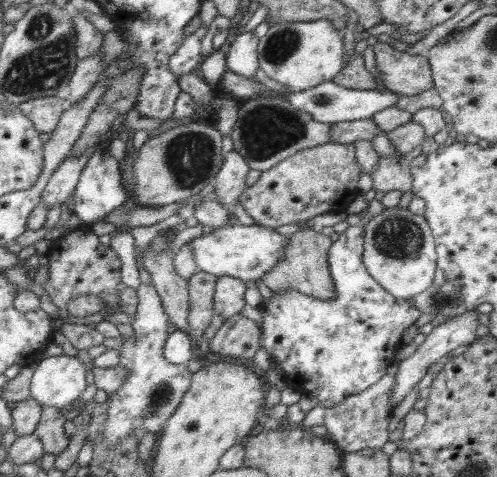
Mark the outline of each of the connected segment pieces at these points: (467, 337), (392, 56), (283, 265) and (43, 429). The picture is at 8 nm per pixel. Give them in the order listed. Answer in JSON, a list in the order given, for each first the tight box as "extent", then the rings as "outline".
[{"extent":[390,311,478,408],"outline":[[[467,311],[465,314],[456,315],[454,319],[435,326],[432,332],[426,336],[425,341],[418,346],[414,354],[399,361],[392,368],[396,378],[396,385],[394,385],[394,391],[390,393],[390,406],[394,408],[400,404],[406,398],[406,395],[411,392],[412,386],[416,386],[416,382],[420,382],[420,379],[424,378],[428,368],[434,362],[438,362],[442,356],[448,355],[452,350],[456,350],[458,346],[462,344],[470,345],[474,342],[478,338],[476,335],[478,325],[477,314],[474,311]]]},{"extent":[372,38,435,96],"outline":[[[381,38],[372,48],[380,79],[393,92],[414,96],[435,88],[426,57],[398,51],[387,38]]]},{"extent":[262,228,334,302],"outline":[[[305,228],[304,231],[296,232],[290,236],[289,246],[282,260],[268,270],[262,276],[262,282],[273,292],[282,290],[296,290],[299,293],[310,295],[312,298],[320,298],[325,302],[331,302],[334,298],[334,281],[328,267],[328,253],[332,247],[332,240],[328,236],[323,236],[320,232],[315,232],[312,228]]]},{"extent":[32,407,70,457],"outline":[[[41,407],[41,419],[32,435],[42,442],[45,453],[57,457],[68,447],[70,437],[64,433],[65,421],[60,409]]]}]

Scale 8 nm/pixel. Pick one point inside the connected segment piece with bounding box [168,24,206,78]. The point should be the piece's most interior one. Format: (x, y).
(185, 59)

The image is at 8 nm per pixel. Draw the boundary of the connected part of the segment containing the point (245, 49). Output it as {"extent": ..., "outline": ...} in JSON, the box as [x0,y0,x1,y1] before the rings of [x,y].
{"extent":[226,32,259,78],"outline":[[[253,32],[238,34],[226,56],[227,69],[244,78],[255,78],[259,68],[258,43],[259,38]]]}

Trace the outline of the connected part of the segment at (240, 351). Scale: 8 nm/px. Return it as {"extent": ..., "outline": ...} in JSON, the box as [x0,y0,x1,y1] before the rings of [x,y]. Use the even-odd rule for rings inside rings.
{"extent":[209,314,262,363],"outline":[[[240,314],[227,318],[209,340],[210,352],[220,354],[220,360],[250,363],[261,348],[262,329],[250,318]]]}

